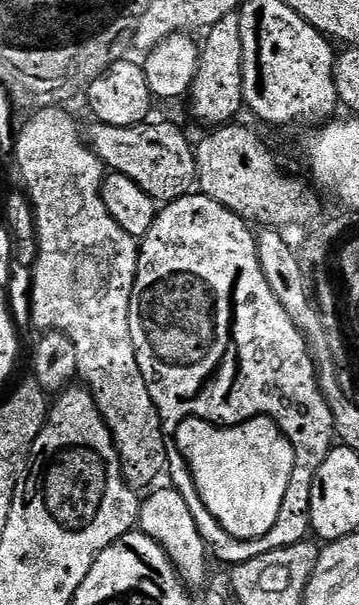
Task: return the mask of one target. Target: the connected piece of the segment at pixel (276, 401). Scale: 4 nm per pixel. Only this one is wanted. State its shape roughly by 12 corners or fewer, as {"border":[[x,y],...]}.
{"border":[[191,192],[140,240],[129,330],[158,415],[270,415],[295,450],[279,519],[209,553],[311,533],[335,445],[310,349],[255,231]]}

